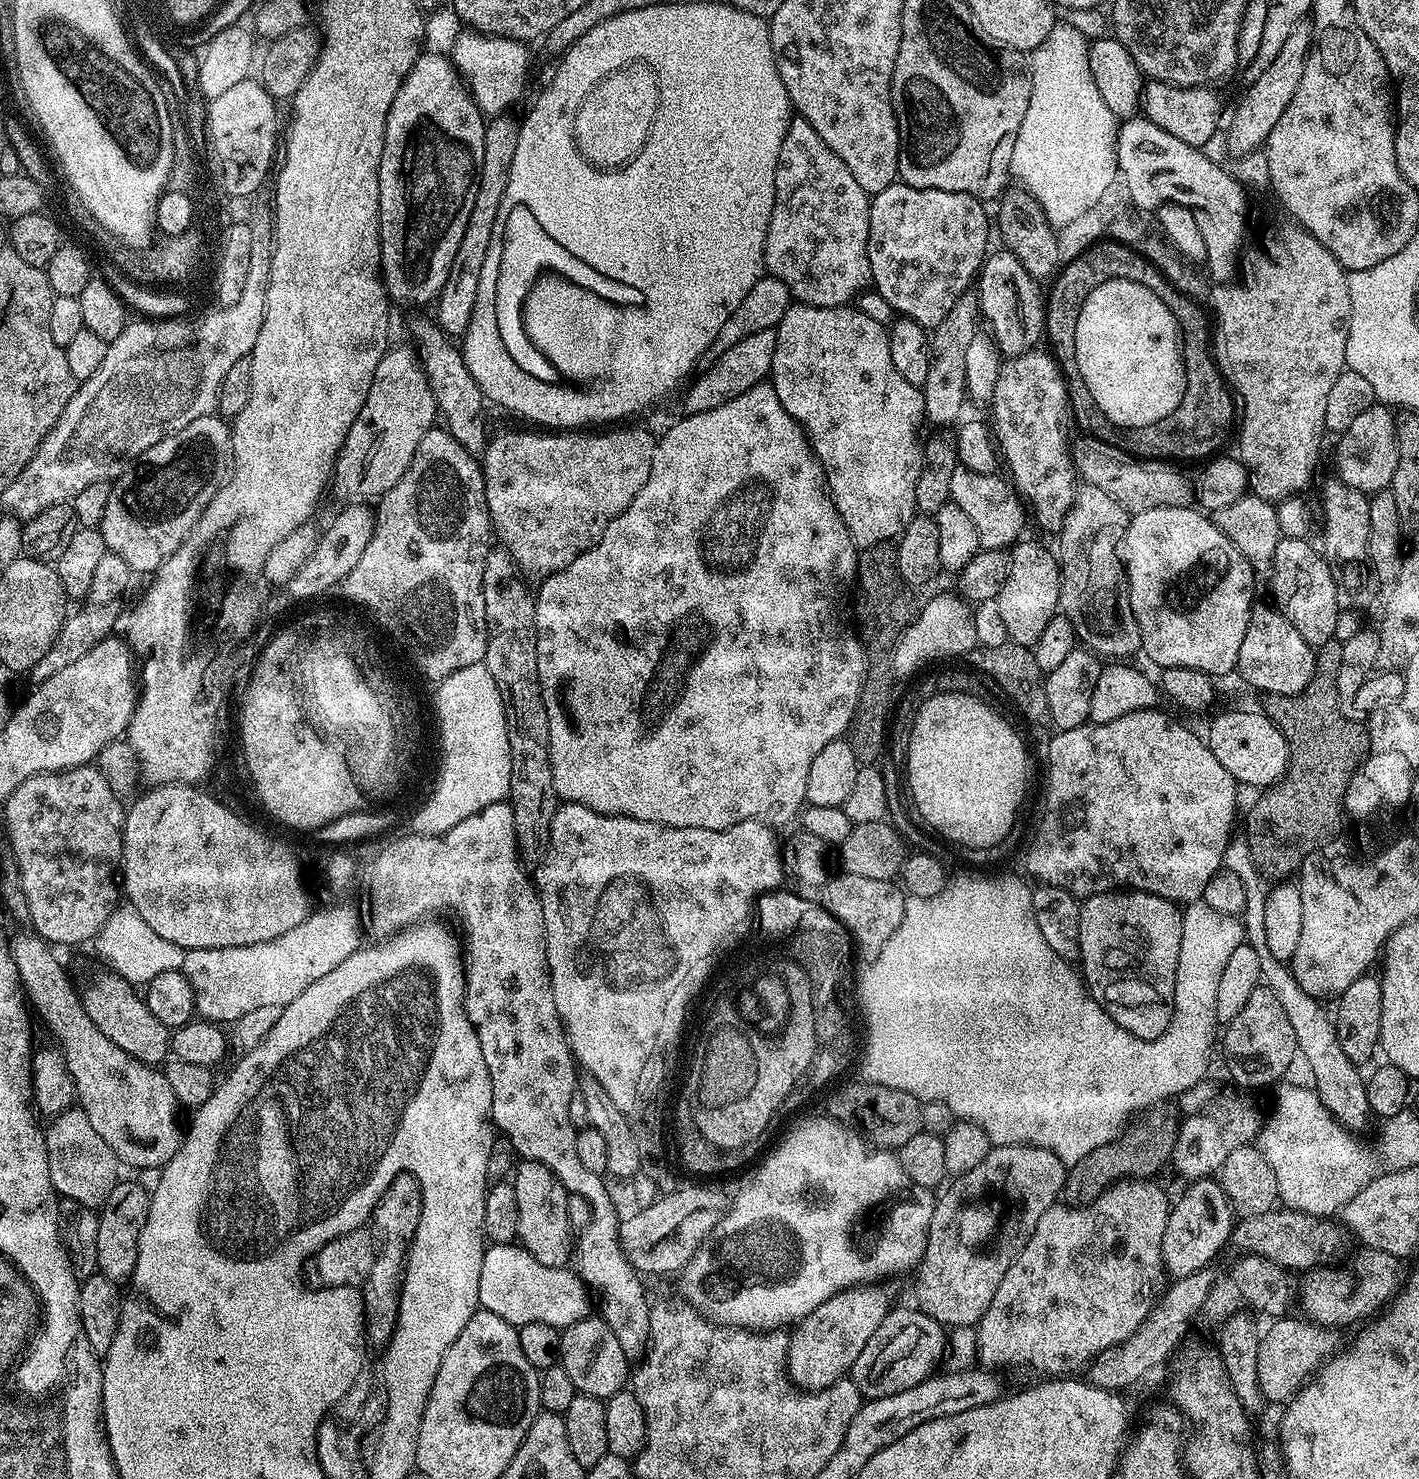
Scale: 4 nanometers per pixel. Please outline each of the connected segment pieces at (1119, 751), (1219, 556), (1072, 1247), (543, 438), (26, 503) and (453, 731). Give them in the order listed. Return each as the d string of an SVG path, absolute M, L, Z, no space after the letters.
M1156 708L1138 710L1134 714L1122 714L1122 718L1114 718L1114 722L1092 724L1083 734L1053 735L1053 740L1048 744L1048 789L1044 792L1044 817L1041 818L1040 829L1028 848L1027 875L1033 881L1036 879L1041 885L1058 886L1077 898L1087 898L1113 890L1149 892L1177 902L1196 902L1203 897L1206 882L1210 882L1210 878L1214 878L1214 874L1221 871L1224 851L1234 832L1232 823L1236 820L1238 785L1234 777L1222 767L1222 762L1214 758L1201 737L1199 740L1198 737L1191 736L1186 725L1171 720L1166 713L1160 711Z
M1189 506L1186 508L1155 508L1154 510L1135 513L1129 519L1128 528L1124 532L1122 571L1128 577L1128 597L1130 598L1132 613L1138 622L1140 647L1143 655L1148 655L1157 664L1157 669L1188 667L1206 672L1213 678L1224 676L1228 671L1231 673L1235 669L1238 662L1238 650L1242 647L1242 637L1246 635L1248 619L1252 613L1254 601L1257 599L1257 597L1255 598L1257 573L1254 571L1252 564L1242 558L1242 554L1230 542L1230 538L1226 538L1226 534L1222 534L1222 530L1218 530L1218 526L1213 524L1203 511Z
M1133 1178L1130 1180L1119 1180L1116 1184L1111 1184L1093 1204L1081 1203L1073 1206L1063 1202L1053 1204L1042 1218L1038 1218L1038 1226L1034 1226L1034 1234L1026 1242L1026 1246L1017 1254L1016 1260L1006 1270L1006 1278L998 1282L998 1290L994 1290L994 1299L990 1306L986 1306L986 1314L982 1314L980 1323L976 1328L976 1354L979 1363L985 1369L994 1370L998 1364L1029 1364L1032 1368L1037 1368L1040 1372L1048 1372L1049 1377L1056 1378L1061 1374L1076 1374L1085 1366L1091 1364L1092 1359L1102 1350L1106 1350L1115 1344L1126 1342L1130 1334L1142 1326L1142 1322L1148 1317L1148 1312L1153 1306L1154 1295L1152 1287L1156 1284L1156 1275L1161 1275L1162 1265L1160 1263L1160 1250L1162 1248L1162 1234L1166 1234L1166 1222L1170 1211L1170 1200L1164 1197L1164 1192L1158 1185L1152 1184L1148 1178Z
M626 426L617 427L620 428L617 432L596 430L593 436L588 430L560 430L555 434L544 430L504 432L487 441L482 452L482 467L488 517L492 519L495 539L512 556L512 561L525 577L552 576L570 566L578 554L602 538L608 523L618 518L618 514L634 502L634 494L646 486L657 437L651 436L644 428L622 427Z
M260 208L252 217L247 217L246 222L250 226L250 267L246 269L246 282L242 286L242 294L238 294L238 302L217 307L217 312L210 313L196 328L196 344L192 344L192 324L185 318L139 318L127 324L122 334L110 341L102 366L94 370L89 380L79 381L56 424L26 462L22 474L6 486L2 500L11 515L26 522L54 504L71 501L78 490L90 486L90 482L112 480L136 457L150 450L150 446L162 442L162 438L190 426L194 418L211 416L217 411L222 378L226 378L230 366L234 366L238 358L251 357L254 342L258 342L274 262L276 226L273 209Z
M483 662L474 666L465 666L462 670L454 670L450 678L439 681L435 685L436 704L434 700L434 716L440 719L438 734L448 750L445 760L444 778L441 780L439 792L429 801L423 801L422 808L416 812L415 831L421 836L443 836L462 818L470 818L470 814L478 814L491 804L499 804L510 790L510 742L502 694L498 694L498 686L494 686L494 678L490 670L486 670Z

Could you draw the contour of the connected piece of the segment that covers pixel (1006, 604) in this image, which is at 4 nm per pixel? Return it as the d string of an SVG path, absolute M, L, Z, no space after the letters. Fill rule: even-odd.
M1024 538L1011 549L1010 570L1006 574L1006 582L996 596L998 614L1002 614L1002 622L1006 626L1009 641L1032 648L1042 635L1050 618L1058 614L1060 607L1060 562L1055 551L1052 552L1044 544L1036 540Z

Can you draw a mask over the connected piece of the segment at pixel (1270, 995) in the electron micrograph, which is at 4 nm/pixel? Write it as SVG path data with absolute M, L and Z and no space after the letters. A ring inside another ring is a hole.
M1265 986L1250 994L1246 1006L1242 1006L1239 1014L1223 1029L1222 1048L1223 1044L1224 1064L1233 1082L1244 1088L1264 1088L1283 1081L1292 1059L1298 1056L1294 1029L1276 995Z

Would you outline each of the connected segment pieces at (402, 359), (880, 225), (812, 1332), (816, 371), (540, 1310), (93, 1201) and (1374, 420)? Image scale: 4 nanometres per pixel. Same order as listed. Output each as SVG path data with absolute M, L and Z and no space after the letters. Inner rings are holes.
M389 347L382 362L378 362L378 370L374 370L374 382L370 382L370 394L366 394L366 402L362 402L362 410L358 418L354 418L354 426L346 434L346 442L340 455L336 457L334 469L335 479L341 480L348 488L361 492L364 496L383 497L396 485L398 478L406 474L410 462L414 458L414 450L418 450L418 442L426 438L426 434L438 420L438 409L434 394L431 392L427 374L420 363L417 349Z
M903 182L886 186L886 190L877 192L871 197L868 205L868 221L870 222L870 230L868 231L868 257L870 258L870 270L872 271L870 284L874 291L882 294L882 298L886 298L886 302L892 307L893 313L918 322L925 330L936 328L938 322L942 322L942 318L946 318L946 314L950 314L950 309L954 307L954 302L958 302L958 298L963 292L967 291L973 285L974 279L977 277L980 269L984 267L986 253L989 251L988 224L990 228L990 212L988 216L988 212L984 208L987 207L985 207L981 200L970 194L951 192L950 190L934 190L933 188L915 188Z
M874 1286L848 1288L845 1292L826 1298L806 1318L795 1325L788 1338L788 1378L806 1392L820 1392L845 1379L851 1373L862 1346L870 1342L870 1334L882 1326L882 1318L890 1310L888 1296Z
M793 302L786 310L786 314L782 314L782 318L774 331L776 341L774 342L774 362L772 363L770 382L778 394L778 402L782 402L782 406L786 406L786 414L790 414L804 427L809 440L812 441L812 449L824 467L824 479L828 481L828 491L832 494L834 506L838 510L850 538L860 550L870 549L876 544L895 541L904 533L904 528L918 512L914 498L914 486L918 486L918 474L920 473L920 453L922 451L920 423L923 425L926 417L923 391L910 386L910 382L906 382L906 378L902 378L902 374L898 374L893 360L890 359L888 328L878 323L874 318L867 316L865 312L861 312L856 306L819 308L818 306Z
M515 1243L493 1244L485 1247L482 1258L482 1278L478 1278L480 1308L498 1314L498 1318L506 1318L506 1322L517 1326L526 1322L546 1322L550 1326L563 1330L589 1315L588 1296L590 1297L589 1289L571 1267L542 1266L538 1258L534 1258L523 1246L517 1246Z
M73 1106L57 1116L51 1117L44 1133L44 1145L50 1166L50 1182L65 1200L82 1202L82 1206L99 1209L110 1198L110 1190L121 1179L121 1161L116 1159L114 1150L98 1135L98 1130L90 1126L83 1108Z
M1375 402L1351 423L1350 428L1339 433L1340 445L1336 448L1336 472L1343 484L1354 490L1371 494L1385 491L1394 478L1394 466L1398 466L1398 442L1396 441L1396 416L1385 405Z

